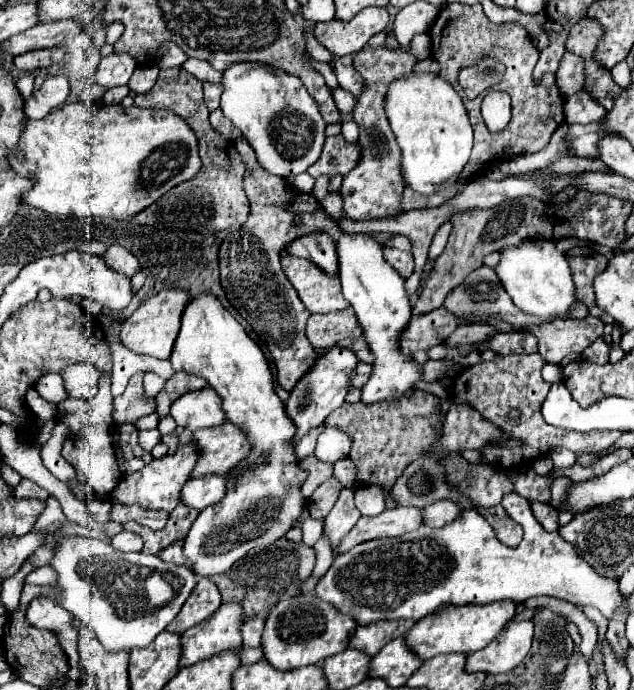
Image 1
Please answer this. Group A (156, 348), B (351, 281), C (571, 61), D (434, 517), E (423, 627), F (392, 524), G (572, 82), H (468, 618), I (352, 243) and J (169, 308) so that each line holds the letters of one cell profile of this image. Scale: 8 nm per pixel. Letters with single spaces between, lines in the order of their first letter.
A J
B I
C G
D
E H
F

